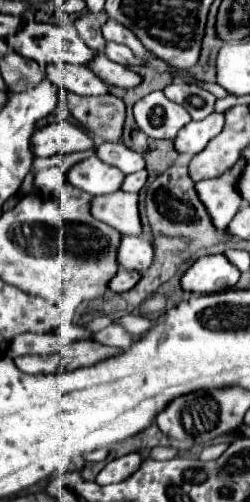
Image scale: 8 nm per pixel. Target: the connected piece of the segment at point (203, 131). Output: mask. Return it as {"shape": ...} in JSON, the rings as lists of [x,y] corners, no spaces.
{"shape":[[[209,114],[203,120],[191,120],[187,126],[183,126],[175,138],[175,148],[177,152],[189,152],[197,154],[201,152],[207,142],[217,136],[223,128],[223,114]]]}

